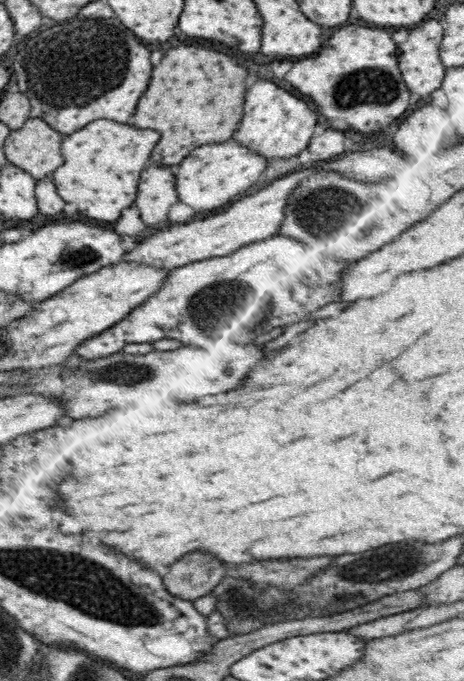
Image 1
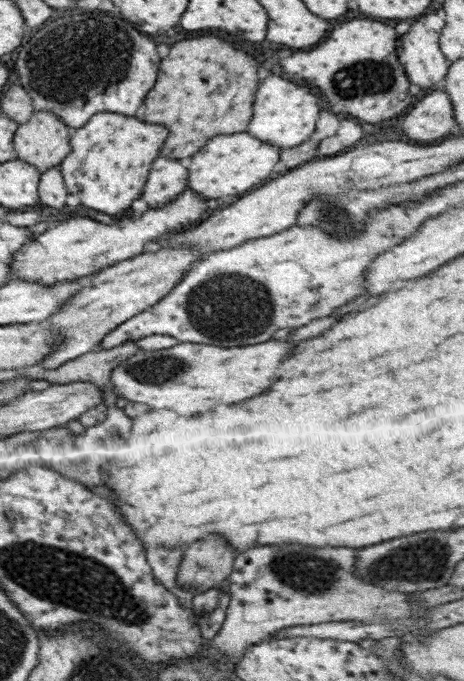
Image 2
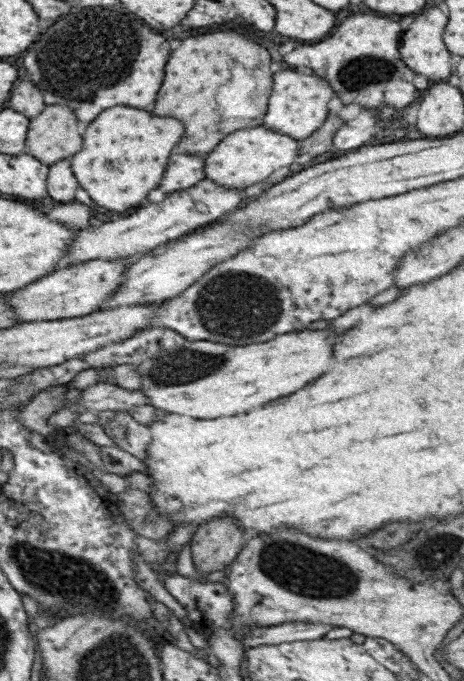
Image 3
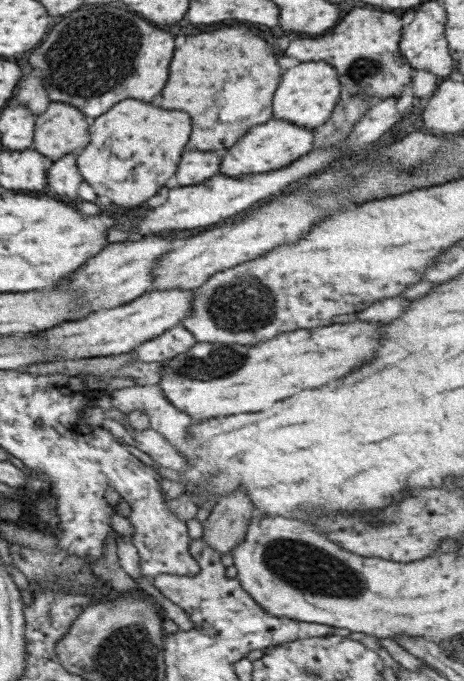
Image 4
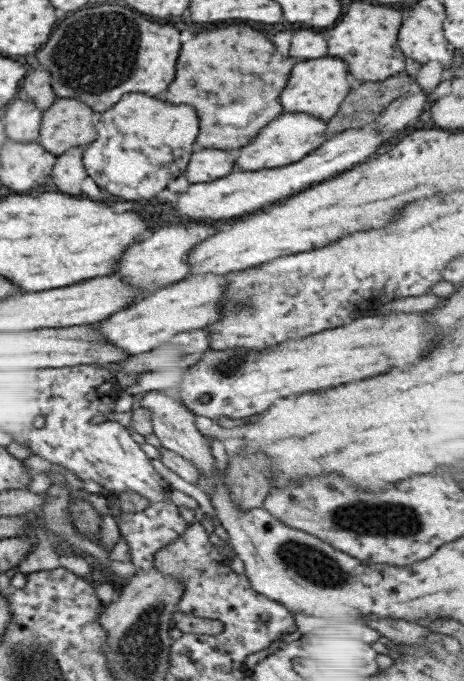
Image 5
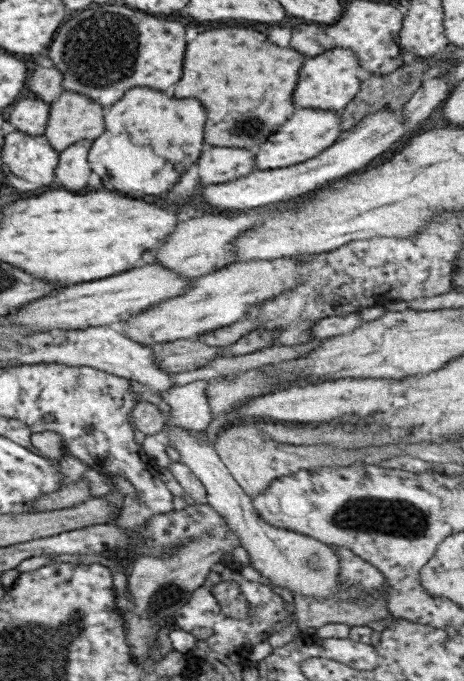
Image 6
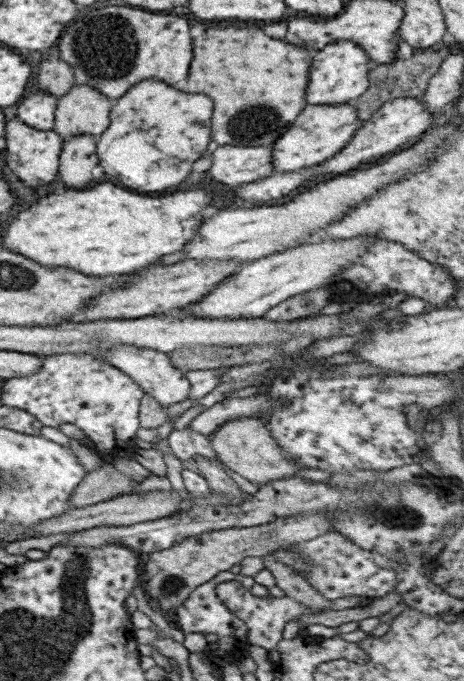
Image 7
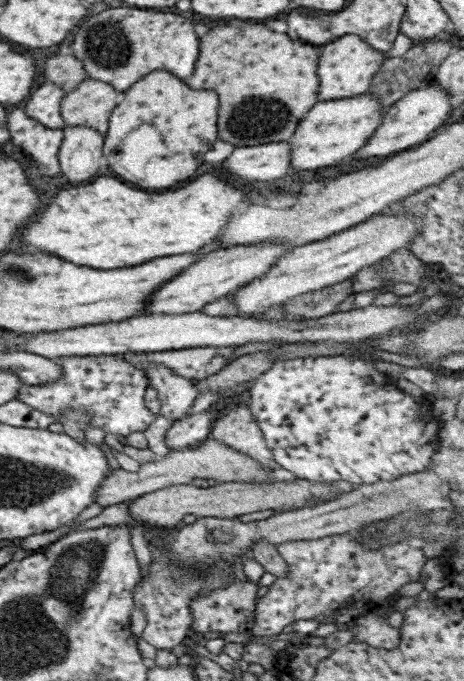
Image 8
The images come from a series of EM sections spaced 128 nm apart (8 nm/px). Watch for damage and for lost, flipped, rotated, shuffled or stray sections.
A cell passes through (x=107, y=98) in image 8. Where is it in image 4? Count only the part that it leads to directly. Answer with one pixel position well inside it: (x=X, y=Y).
(x=61, y=129)

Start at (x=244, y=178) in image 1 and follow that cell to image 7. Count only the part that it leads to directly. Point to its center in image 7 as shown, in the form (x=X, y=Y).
(x=321, y=132)

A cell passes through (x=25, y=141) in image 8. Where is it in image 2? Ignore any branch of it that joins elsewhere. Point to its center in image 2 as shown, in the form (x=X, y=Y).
(x=15, y=185)

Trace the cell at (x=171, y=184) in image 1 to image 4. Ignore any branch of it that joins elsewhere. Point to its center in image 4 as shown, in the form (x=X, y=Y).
(x=195, y=167)

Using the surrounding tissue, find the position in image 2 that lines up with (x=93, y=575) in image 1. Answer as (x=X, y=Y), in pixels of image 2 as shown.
(x=93, y=577)

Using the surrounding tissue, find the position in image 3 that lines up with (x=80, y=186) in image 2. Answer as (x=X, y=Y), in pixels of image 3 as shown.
(x=84, y=185)

